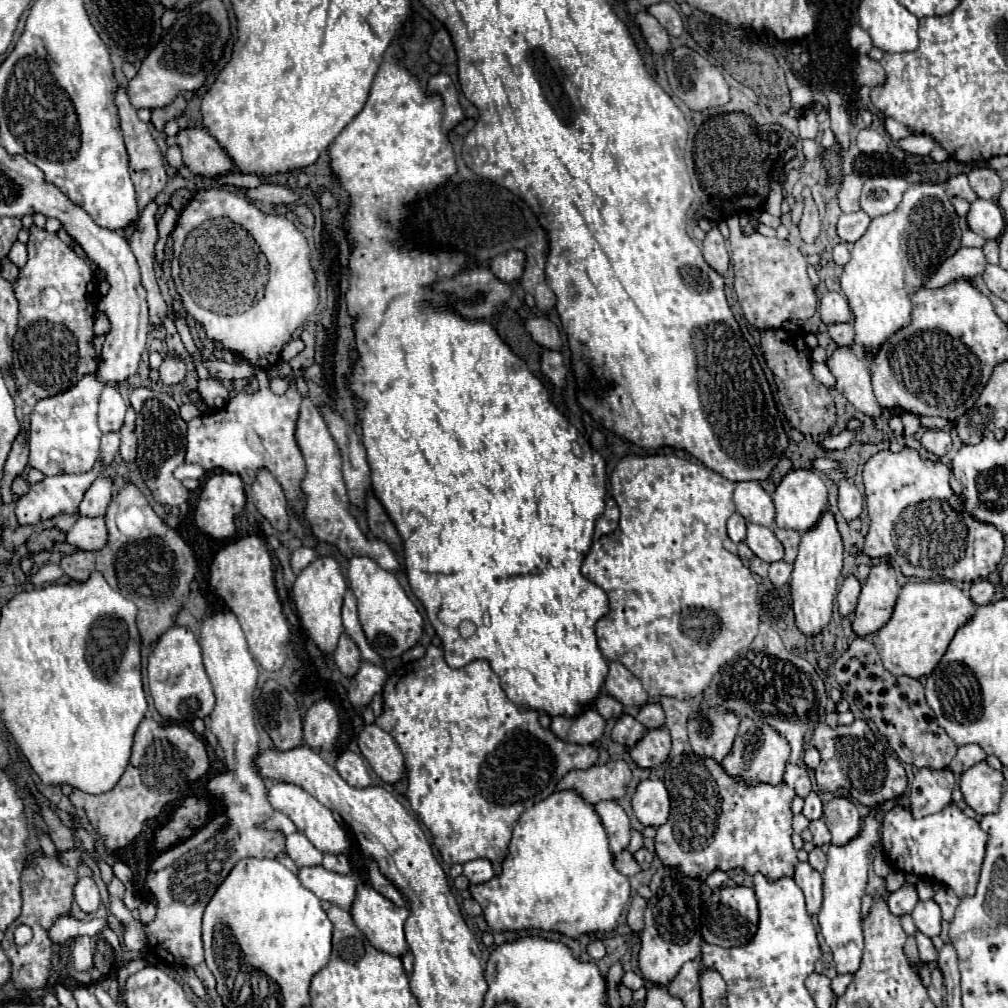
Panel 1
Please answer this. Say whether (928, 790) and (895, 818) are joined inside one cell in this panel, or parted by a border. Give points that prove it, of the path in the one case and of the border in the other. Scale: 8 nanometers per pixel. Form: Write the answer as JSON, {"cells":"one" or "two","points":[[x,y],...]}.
{"cells":"two","points":[[909,808],[915,818],[922,818],[926,817],[926,815],[939,813],[951,800]]}

